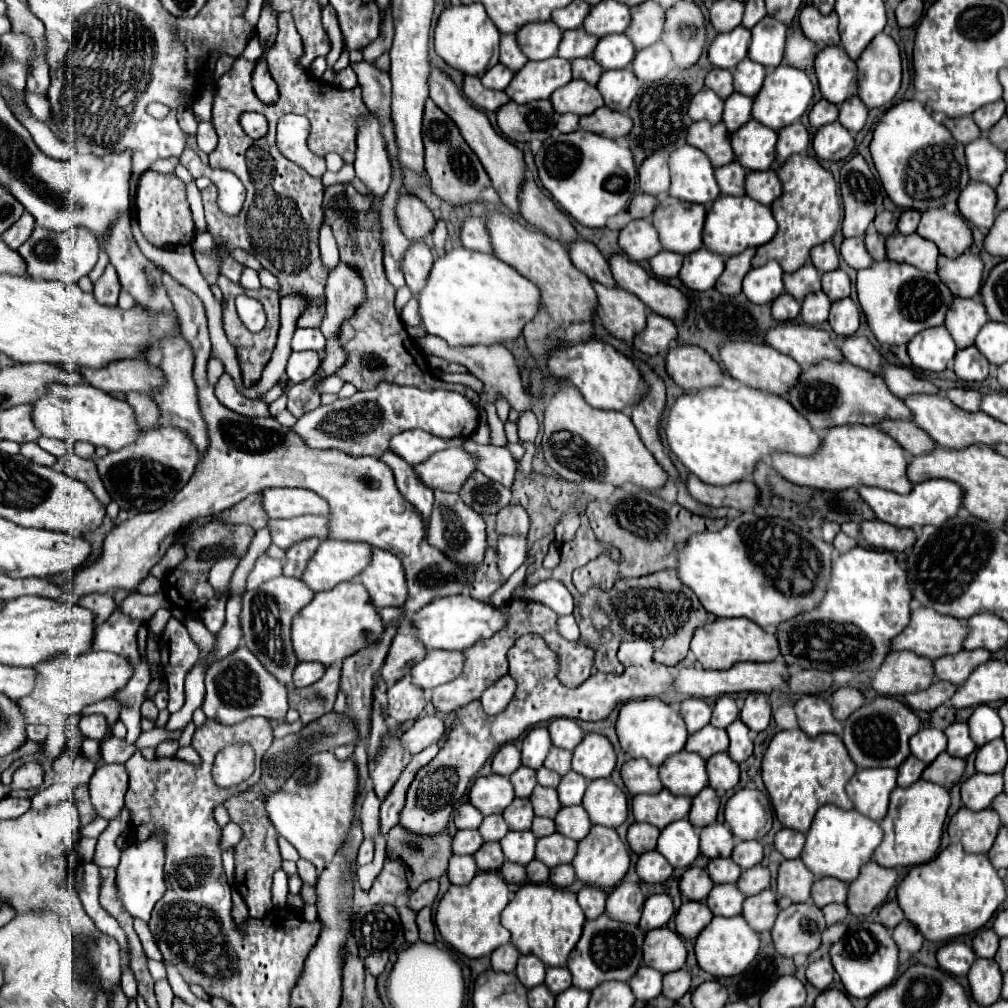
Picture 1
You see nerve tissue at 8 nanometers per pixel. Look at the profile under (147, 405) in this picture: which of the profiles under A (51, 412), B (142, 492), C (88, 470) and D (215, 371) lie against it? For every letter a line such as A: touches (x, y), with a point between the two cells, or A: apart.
A: touches (134, 414)
B: touches (152, 428)
C: apart
D: apart

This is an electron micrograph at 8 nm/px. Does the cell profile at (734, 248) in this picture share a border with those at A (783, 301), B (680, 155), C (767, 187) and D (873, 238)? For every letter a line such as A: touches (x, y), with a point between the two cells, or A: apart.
A: apart
B: touches (715, 199)
C: touches (757, 200)
D: apart

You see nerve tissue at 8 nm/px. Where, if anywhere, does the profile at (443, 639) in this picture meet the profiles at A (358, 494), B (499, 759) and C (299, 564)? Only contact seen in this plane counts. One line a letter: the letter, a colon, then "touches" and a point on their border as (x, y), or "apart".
A: touches (435, 598)
B: apart
C: apart

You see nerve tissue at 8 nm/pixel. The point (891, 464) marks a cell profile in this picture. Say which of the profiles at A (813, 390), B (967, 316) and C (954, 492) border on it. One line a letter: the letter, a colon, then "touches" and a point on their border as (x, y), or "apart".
A: touches (849, 424)
B: apart
C: touches (886, 489)

